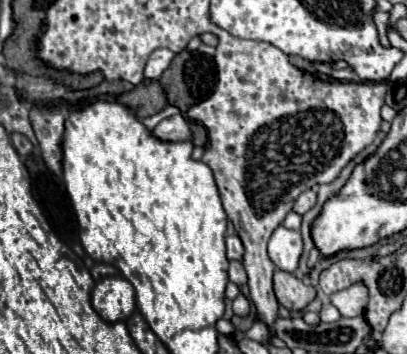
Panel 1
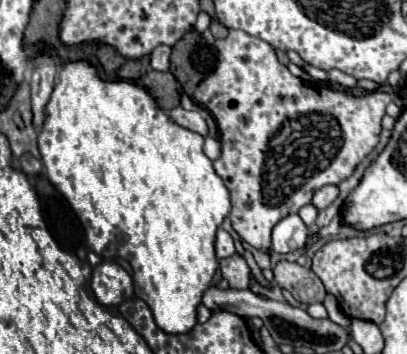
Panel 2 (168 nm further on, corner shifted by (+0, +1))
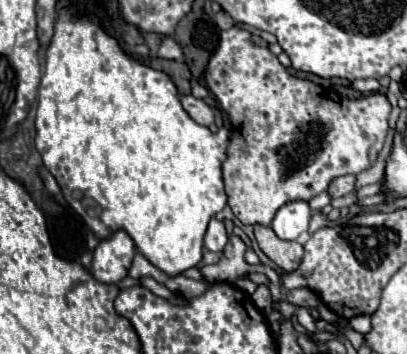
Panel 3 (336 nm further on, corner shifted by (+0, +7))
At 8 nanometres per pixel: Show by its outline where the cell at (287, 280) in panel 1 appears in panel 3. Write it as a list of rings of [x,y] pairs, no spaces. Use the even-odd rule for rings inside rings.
[[[254,224],[254,234],[262,252],[282,270],[296,270],[302,260],[302,246],[296,240],[280,240],[272,228]]]

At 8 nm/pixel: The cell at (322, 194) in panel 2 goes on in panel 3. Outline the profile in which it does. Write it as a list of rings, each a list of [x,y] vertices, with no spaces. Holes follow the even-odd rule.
[[[340,176],[330,184],[328,192],[332,198],[338,198],[338,196],[354,192],[354,184],[356,184],[356,176]]]

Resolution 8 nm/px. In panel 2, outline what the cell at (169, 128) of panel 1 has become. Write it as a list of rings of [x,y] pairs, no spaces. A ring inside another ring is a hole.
[[[178,106],[178,108],[170,110],[168,116],[170,116],[172,122],[176,122],[176,124],[180,124],[180,126],[192,130],[192,132],[198,132],[198,134],[202,134],[202,136],[206,136],[206,132],[208,132],[208,126],[206,126],[202,114],[196,112],[196,110],[188,112],[188,110],[184,110],[184,108]]]

